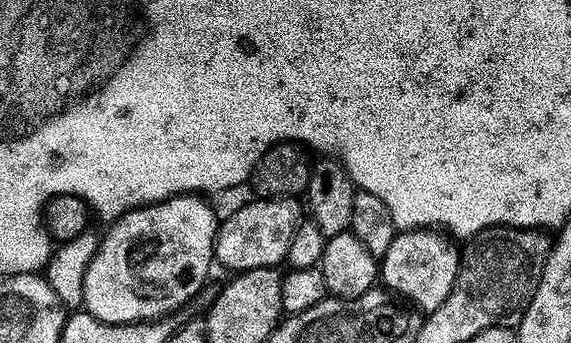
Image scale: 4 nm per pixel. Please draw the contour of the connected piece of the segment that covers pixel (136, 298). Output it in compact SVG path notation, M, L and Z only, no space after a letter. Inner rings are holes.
M177 194L175 198L166 198L162 202L154 202L150 206L137 206L135 210L129 210L123 218L115 218L109 224L110 231L102 234L102 243L92 258L92 264L88 264L88 272L84 276L84 303L85 313L96 316L102 322L112 324L124 324L125 322L153 322L156 318L161 318L167 314L181 311L181 306L201 288L206 282L206 277L210 274L210 265L215 265L214 241L218 235L219 215L214 215L214 210L209 206L205 197L192 194Z

